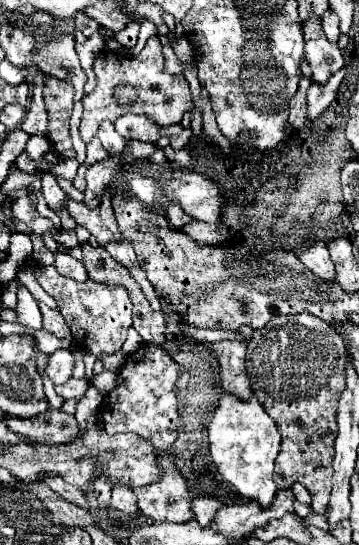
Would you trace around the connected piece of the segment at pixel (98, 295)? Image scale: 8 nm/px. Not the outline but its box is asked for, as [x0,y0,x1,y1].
[34,266,132,356]

